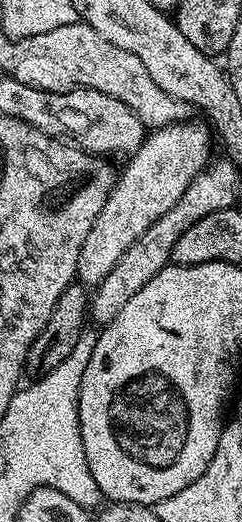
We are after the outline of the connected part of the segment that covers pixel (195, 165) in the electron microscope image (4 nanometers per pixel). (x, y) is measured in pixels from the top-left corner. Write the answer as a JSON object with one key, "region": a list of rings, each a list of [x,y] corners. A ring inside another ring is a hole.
{"region":[[[180,121],[171,123],[167,127],[154,128],[144,138],[143,144],[126,160],[127,168],[118,172],[115,187],[105,201],[101,213],[97,213],[97,221],[93,221],[93,229],[89,229],[89,237],[85,237],[85,245],[81,245],[81,257],[77,257],[75,270],[78,282],[84,285],[98,285],[107,276],[109,269],[113,269],[121,253],[125,253],[125,249],[129,249],[129,245],[133,245],[133,241],[137,241],[137,237],[141,237],[141,233],[145,233],[145,229],[149,229],[149,225],[153,225],[157,217],[165,217],[165,213],[169,213],[169,209],[173,209],[173,205],[181,201],[181,193],[189,189],[193,177],[197,177],[197,173],[204,171],[208,163],[212,162],[213,135],[208,124],[191,122]]]}

